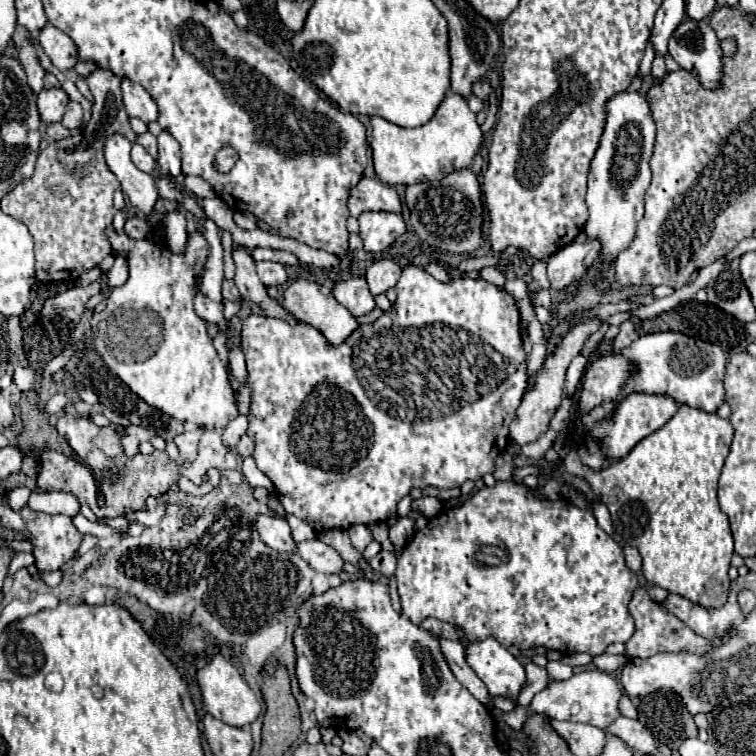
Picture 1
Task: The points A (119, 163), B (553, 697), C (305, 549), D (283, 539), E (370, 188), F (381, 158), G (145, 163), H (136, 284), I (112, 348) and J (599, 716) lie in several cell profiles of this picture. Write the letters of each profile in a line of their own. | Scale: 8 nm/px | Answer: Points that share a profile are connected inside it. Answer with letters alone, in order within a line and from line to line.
A
B J
C
D
E
F
G
H I

